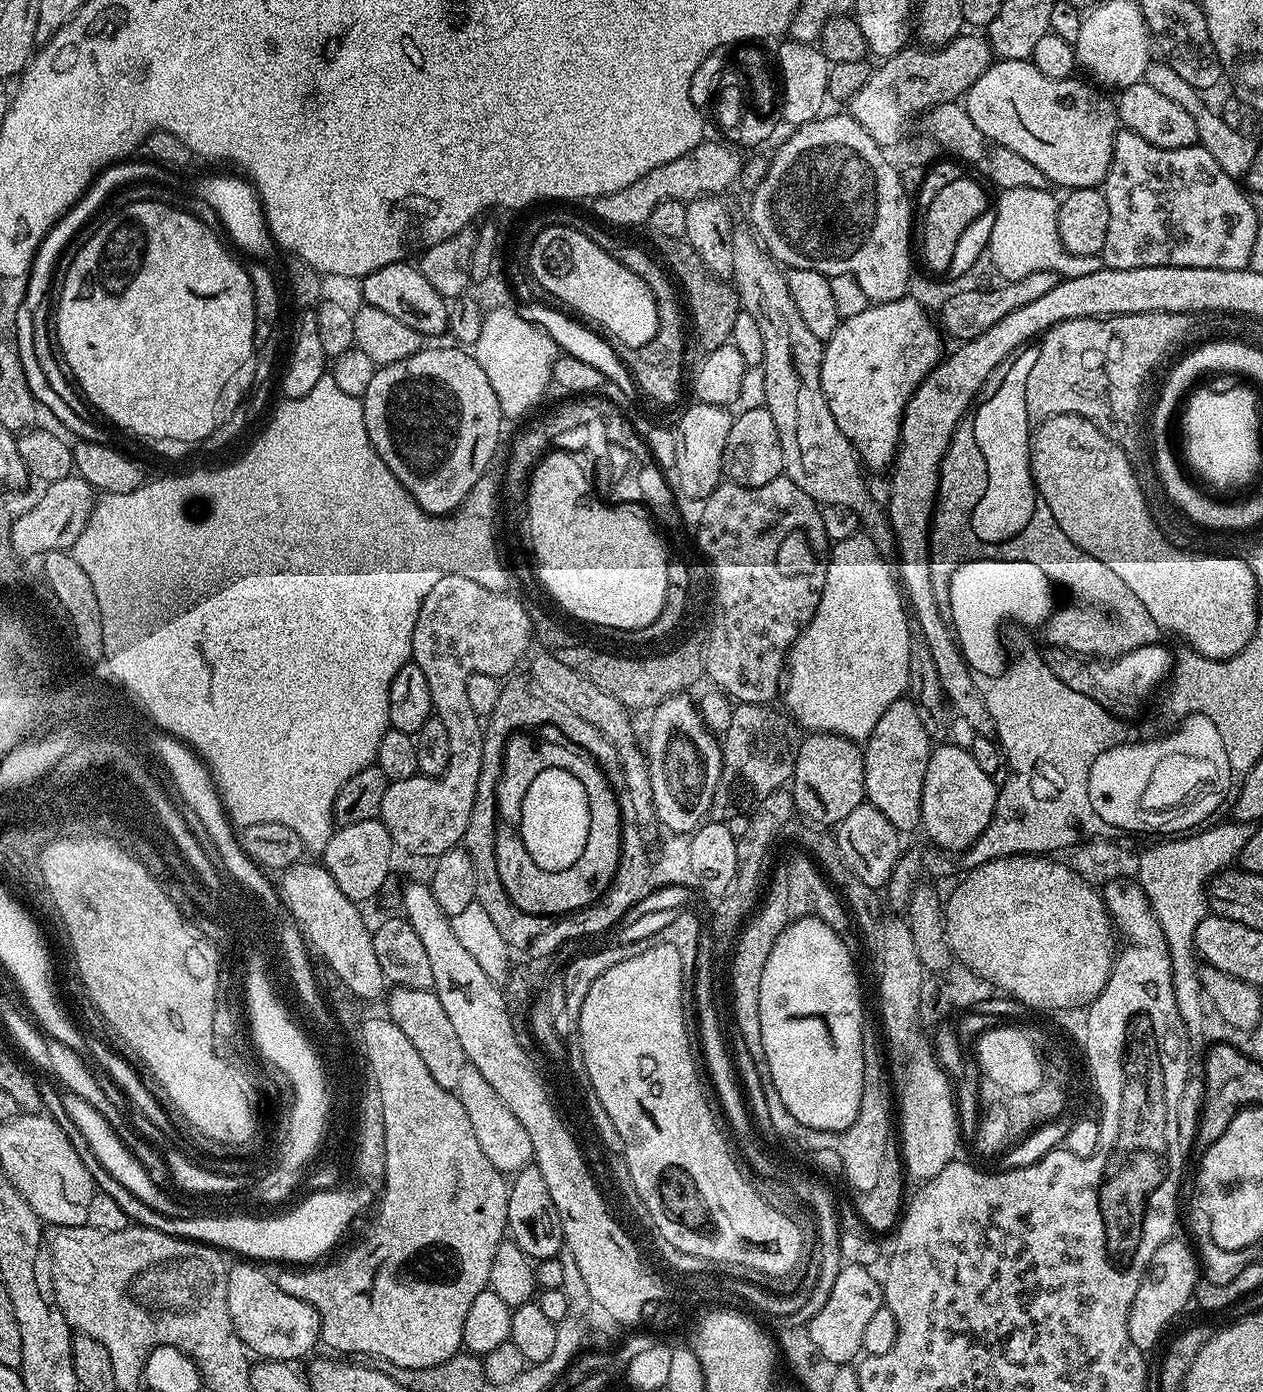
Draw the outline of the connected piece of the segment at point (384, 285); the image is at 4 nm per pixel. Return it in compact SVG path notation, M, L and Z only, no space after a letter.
M401 262L382 266L382 270L374 270L374 274L363 277L359 281L363 303L377 307L385 314L398 318L406 326L420 332L424 338L448 332L449 301L420 273L419 267L412 262Z

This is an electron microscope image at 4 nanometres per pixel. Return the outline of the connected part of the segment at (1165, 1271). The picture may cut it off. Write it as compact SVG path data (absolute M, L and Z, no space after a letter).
M1179 1238L1167 1240L1156 1251L1154 1258L1144 1271L1142 1282L1138 1286L1138 1294L1134 1294L1134 1302L1128 1314L1128 1329L1130 1342L1138 1346L1142 1353L1150 1350L1160 1340L1160 1335L1168 1328L1168 1323L1183 1310L1193 1299L1198 1279L1198 1256L1195 1251L1188 1249L1188 1244Z

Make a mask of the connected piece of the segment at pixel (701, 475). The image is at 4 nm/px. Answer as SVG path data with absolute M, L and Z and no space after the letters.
M692 402L680 416L680 428L678 427L680 449L674 472L675 475L680 475L679 491L683 495L685 492L692 500L697 502L707 500L708 495L722 482L726 438L730 434L730 426L734 419L733 413L730 413L728 408Z

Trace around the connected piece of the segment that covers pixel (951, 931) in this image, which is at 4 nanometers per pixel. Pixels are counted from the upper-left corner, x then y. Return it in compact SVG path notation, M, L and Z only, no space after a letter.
M1044 854L1003 856L980 864L965 876L968 877L946 896L944 904L944 934L953 957L961 965L984 979L992 979L1002 991L1031 1004L1079 1004L1102 994L1118 947L1114 921L1108 915L1104 897L1091 883Z

